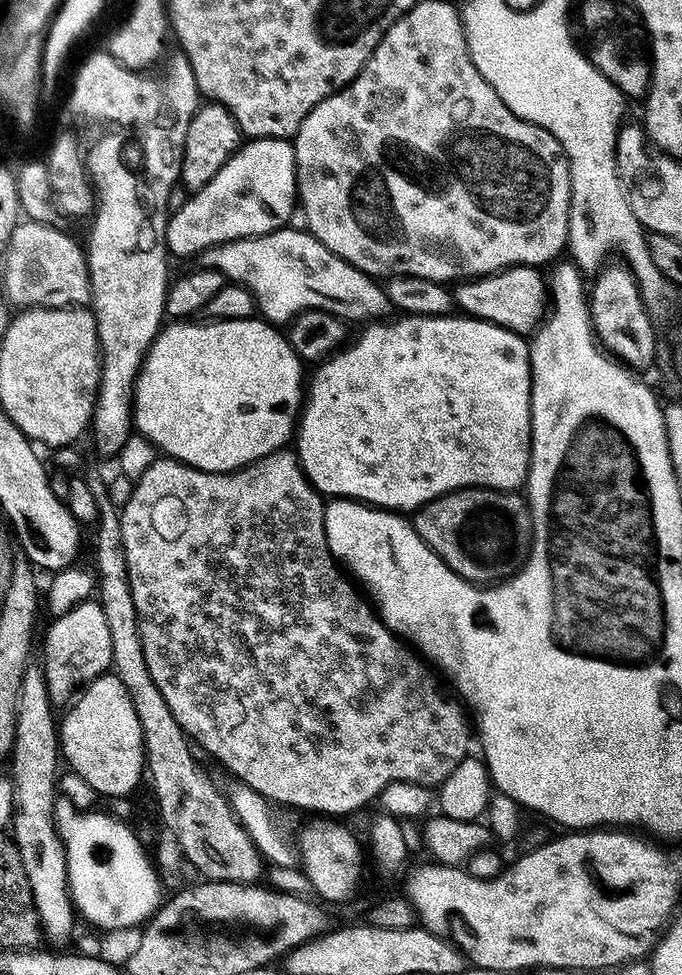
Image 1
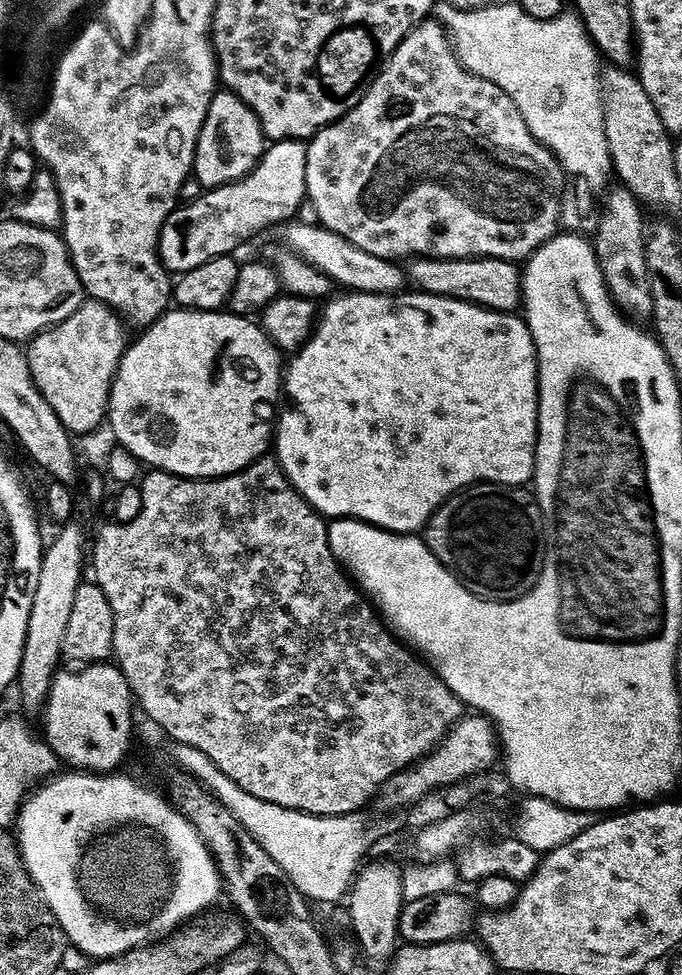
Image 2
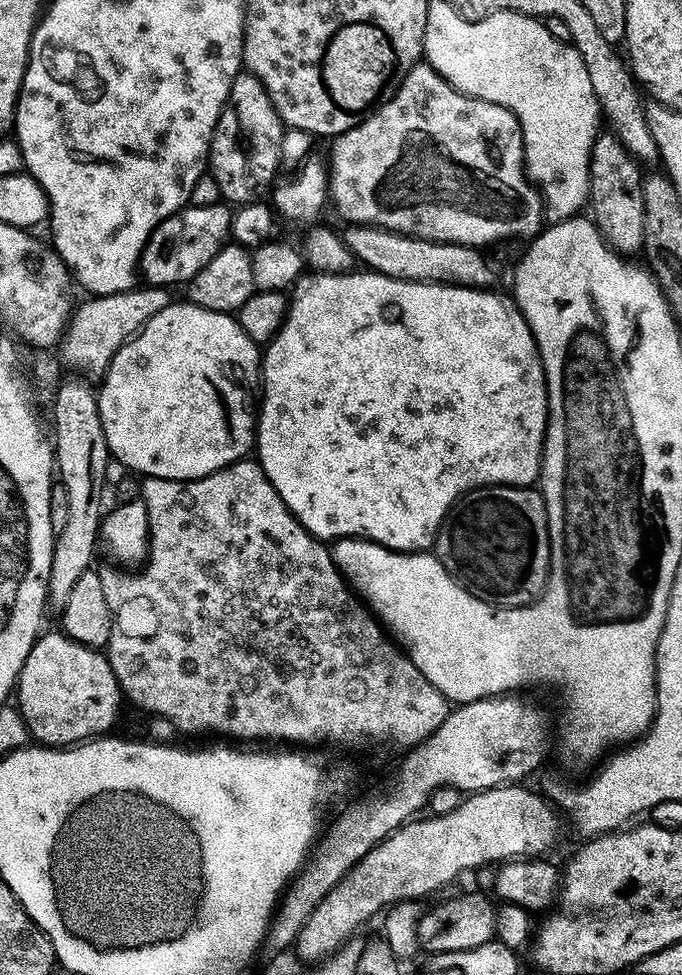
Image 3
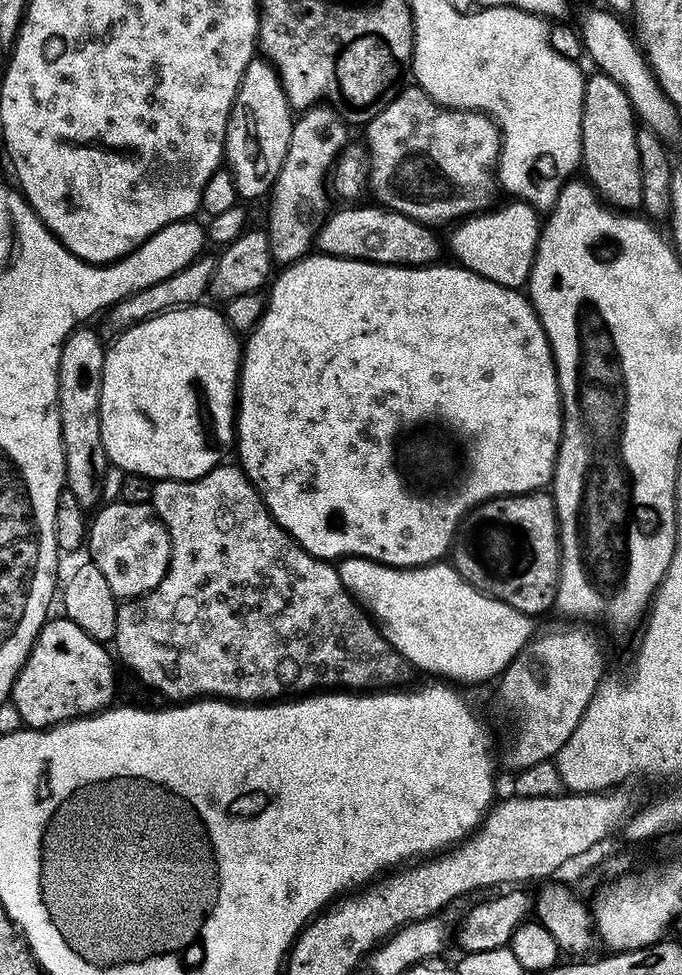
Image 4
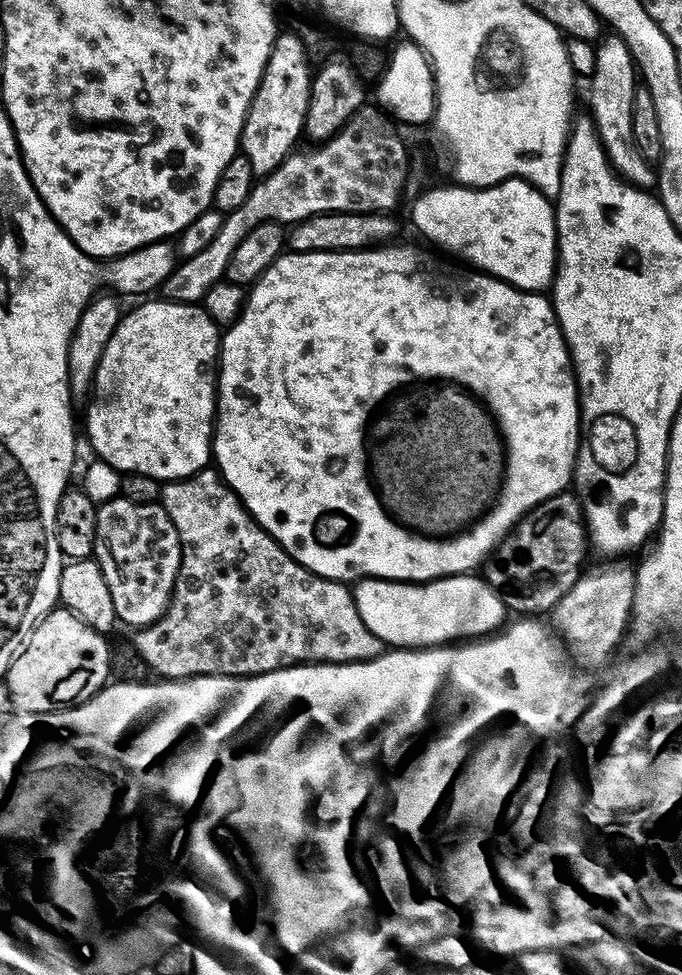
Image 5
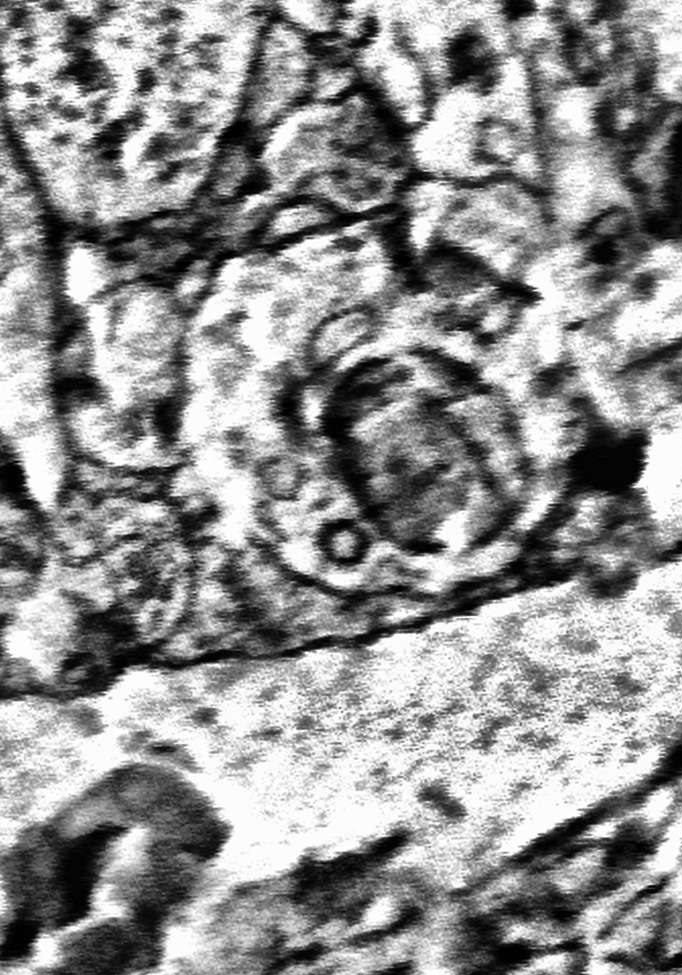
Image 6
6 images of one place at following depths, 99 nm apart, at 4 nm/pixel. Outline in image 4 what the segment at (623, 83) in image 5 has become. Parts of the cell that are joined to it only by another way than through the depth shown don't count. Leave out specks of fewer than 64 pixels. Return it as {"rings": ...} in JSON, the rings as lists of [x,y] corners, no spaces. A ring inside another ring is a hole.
{"rings":[[[603,74],[589,75],[584,82],[582,106],[582,146],[580,155],[583,167],[588,167],[587,179],[609,205],[620,210],[632,210],[640,204],[640,159],[636,130],[638,117],[632,109],[626,90]]]}

